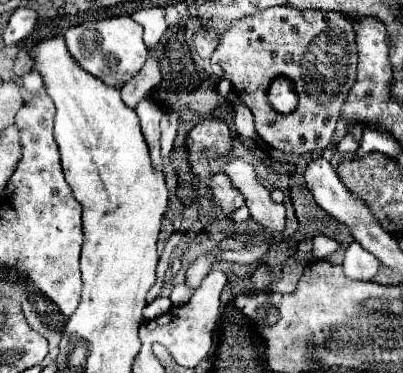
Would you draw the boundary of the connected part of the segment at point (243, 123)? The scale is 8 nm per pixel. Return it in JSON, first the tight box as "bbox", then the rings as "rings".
{"bbox":[232,101,260,143],"rings":[[[232,101],[232,109],[234,109],[234,127],[236,127],[238,135],[248,137],[254,143],[260,143],[260,137],[254,129],[254,117],[252,117],[250,109],[244,103],[234,103],[234,101]]]}

